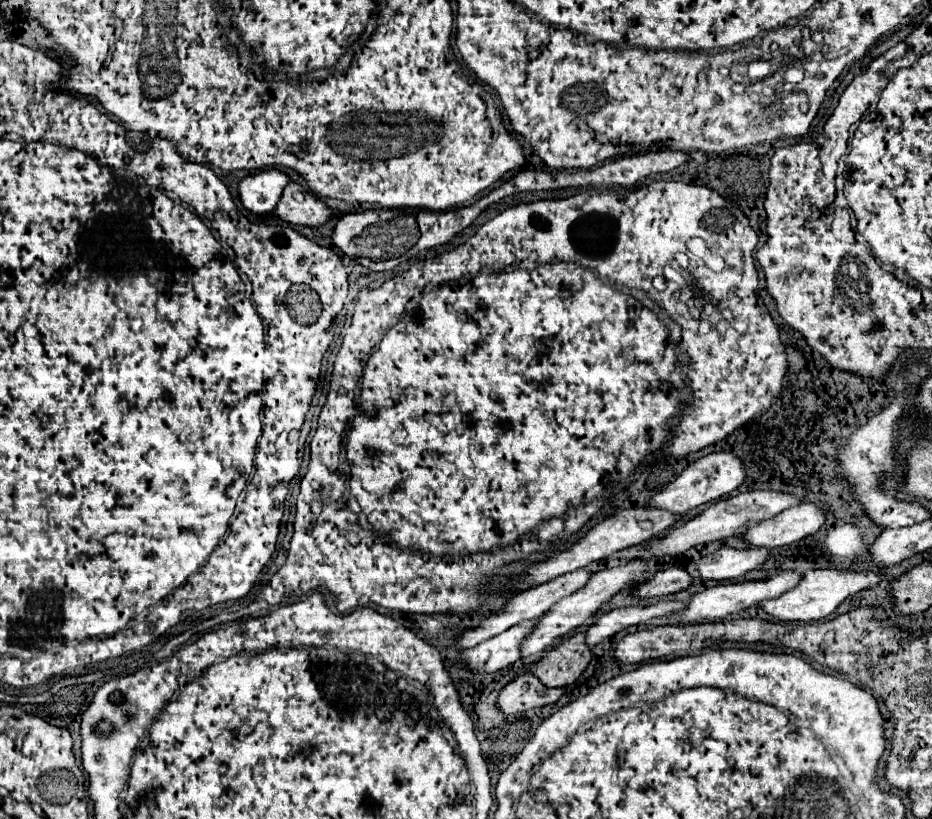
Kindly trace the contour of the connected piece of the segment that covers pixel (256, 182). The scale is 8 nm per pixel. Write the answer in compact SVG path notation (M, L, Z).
M270 168L258 174L246 176L238 186L238 194L240 194L242 204L254 214L272 214L276 204L280 202L284 188L290 182L292 180L288 174L276 168Z

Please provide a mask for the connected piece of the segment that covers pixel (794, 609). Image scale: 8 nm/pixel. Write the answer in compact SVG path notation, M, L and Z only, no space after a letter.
M816 568L816 570L808 570L804 574L804 580L794 590L786 592L784 596L780 596L776 600L764 602L762 608L770 616L774 616L778 620L784 620L784 622L814 622L814 620L828 618L848 596L854 596L860 590L872 588L872 586L880 584L882 580L886 580L886 574L882 574L880 570L856 572L856 570Z

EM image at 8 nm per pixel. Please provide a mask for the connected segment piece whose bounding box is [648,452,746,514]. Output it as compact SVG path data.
M714 452L714 454L708 454L700 460L696 460L694 464L690 464L674 482L670 482L662 492L652 496L648 506L664 508L674 514L684 514L700 504L714 502L714 500L722 498L724 494L738 490L740 484L744 482L744 478L746 478L746 468L738 456L732 456L730 452Z

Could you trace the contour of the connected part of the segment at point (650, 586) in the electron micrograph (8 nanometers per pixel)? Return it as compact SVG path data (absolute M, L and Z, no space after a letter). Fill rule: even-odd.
M670 566L666 570L656 572L650 580L640 584L634 594L640 598L652 598L652 596L668 596L682 590L688 590L692 586L692 576L684 568Z

